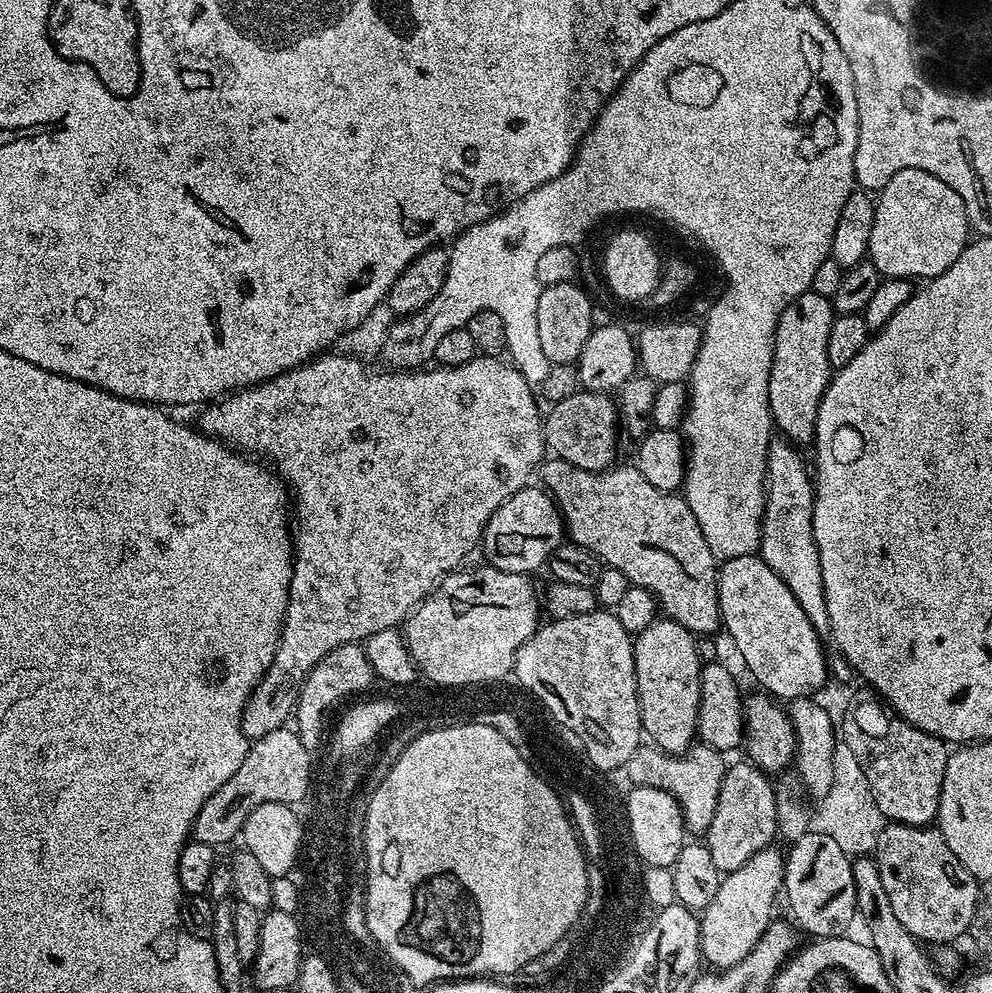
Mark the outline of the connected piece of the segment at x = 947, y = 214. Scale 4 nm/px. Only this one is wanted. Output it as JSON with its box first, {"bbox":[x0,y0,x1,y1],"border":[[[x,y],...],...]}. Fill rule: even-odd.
{"bbox":[867,168,970,282],"border":[[[897,168],[894,178],[890,178],[890,182],[879,189],[874,203],[874,230],[870,234],[867,259],[878,266],[881,277],[893,280],[915,278],[917,281],[920,279],[920,282],[927,282],[947,270],[970,243],[970,225],[962,198],[958,198],[958,194],[954,194],[954,190],[950,190],[950,186],[942,182],[942,178],[934,178],[934,174],[926,170]]]}

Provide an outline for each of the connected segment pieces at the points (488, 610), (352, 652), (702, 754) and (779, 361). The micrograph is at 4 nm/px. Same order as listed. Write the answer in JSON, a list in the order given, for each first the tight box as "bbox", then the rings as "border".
[{"bbox":[403,566,542,683],"border":[[[491,566],[476,568],[473,572],[457,570],[448,573],[412,610],[403,625],[404,641],[416,663],[417,669],[427,681],[431,677],[448,683],[489,680],[500,676],[509,668],[508,659],[536,633],[542,617],[542,600],[538,588],[532,585],[533,577],[522,572],[507,572]]]},{"bbox":[294,643,374,753],"border":[[[359,643],[338,646],[330,650],[330,654],[326,654],[326,658],[322,658],[322,662],[318,662],[318,666],[314,666],[305,676],[296,697],[294,728],[302,746],[306,746],[306,750],[311,753],[317,751],[316,747],[324,736],[324,725],[326,725],[326,718],[320,714],[320,711],[327,717],[339,700],[344,700],[355,692],[364,692],[371,684],[374,684],[374,677],[370,658],[366,658],[363,647]]]},{"bbox":[626,743,725,834],"border":[[[702,743],[679,754],[663,752],[655,746],[641,746],[634,750],[626,765],[629,785],[669,792],[682,810],[685,829],[689,833],[700,834],[707,833],[710,818],[714,818],[714,806],[718,806],[718,790],[722,786],[725,771],[725,757]]]},{"bbox":[768,290,834,446],"border":[[[811,290],[804,292],[778,318],[774,338],[774,358],[770,366],[768,401],[772,411],[772,423],[781,437],[797,446],[811,445],[816,435],[816,419],[820,400],[828,389],[830,369],[826,358],[826,341],[830,338],[830,326],[834,315],[832,300],[822,298]]]}]

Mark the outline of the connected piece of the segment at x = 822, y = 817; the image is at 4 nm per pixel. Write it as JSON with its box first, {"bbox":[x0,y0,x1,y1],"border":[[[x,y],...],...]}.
{"bbox":[809,742,886,858],"border":[[[843,742],[837,743],[834,749],[831,776],[828,792],[819,799],[818,808],[815,807],[811,813],[809,829],[832,838],[850,858],[873,853],[886,821],[873,800],[869,782],[866,781],[862,766],[858,764],[858,758]]]}

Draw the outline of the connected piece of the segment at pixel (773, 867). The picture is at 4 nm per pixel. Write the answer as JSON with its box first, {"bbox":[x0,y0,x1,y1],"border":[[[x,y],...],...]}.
{"bbox":[700,846,785,970],"border":[[[769,846],[754,854],[746,866],[738,866],[738,870],[721,879],[714,902],[700,916],[700,954],[713,969],[723,970],[746,958],[773,923],[772,907],[776,904],[776,895],[779,897],[782,892],[785,859],[783,851]]]}

